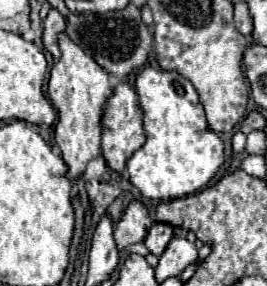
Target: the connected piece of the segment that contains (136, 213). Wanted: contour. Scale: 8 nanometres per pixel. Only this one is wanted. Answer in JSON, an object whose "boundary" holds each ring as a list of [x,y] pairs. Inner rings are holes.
{"boundary":[[[132,201],[124,209],[124,213],[122,213],[122,217],[120,217],[120,221],[116,223],[116,229],[114,229],[114,239],[116,239],[118,249],[126,249],[128,245],[144,241],[148,229],[154,223],[156,221],[152,221],[150,211],[146,209],[144,203]]]}

